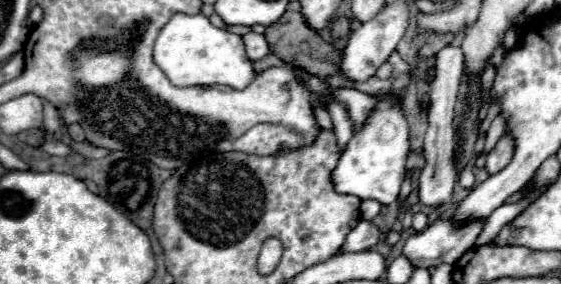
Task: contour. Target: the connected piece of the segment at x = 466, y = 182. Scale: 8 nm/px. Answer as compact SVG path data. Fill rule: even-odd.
M479 152L475 157L470 159L465 168L460 174L459 184L464 188L472 188L475 182L475 177L472 172L474 162L476 162L477 158L481 156L482 152Z

